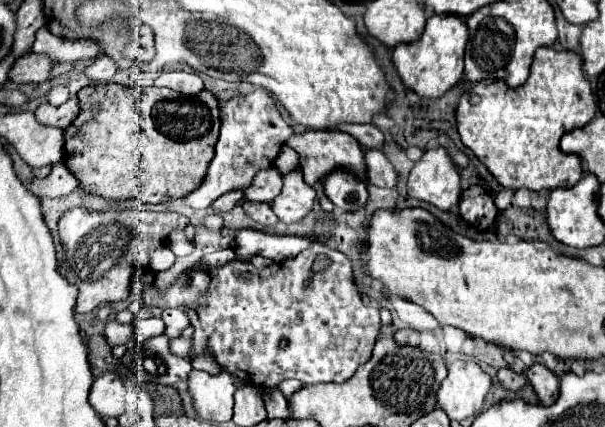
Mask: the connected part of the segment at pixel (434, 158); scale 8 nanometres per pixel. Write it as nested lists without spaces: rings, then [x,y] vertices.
[[[445,147],[427,149],[413,165],[407,181],[409,197],[427,201],[443,211],[453,209],[461,197],[461,175]]]

